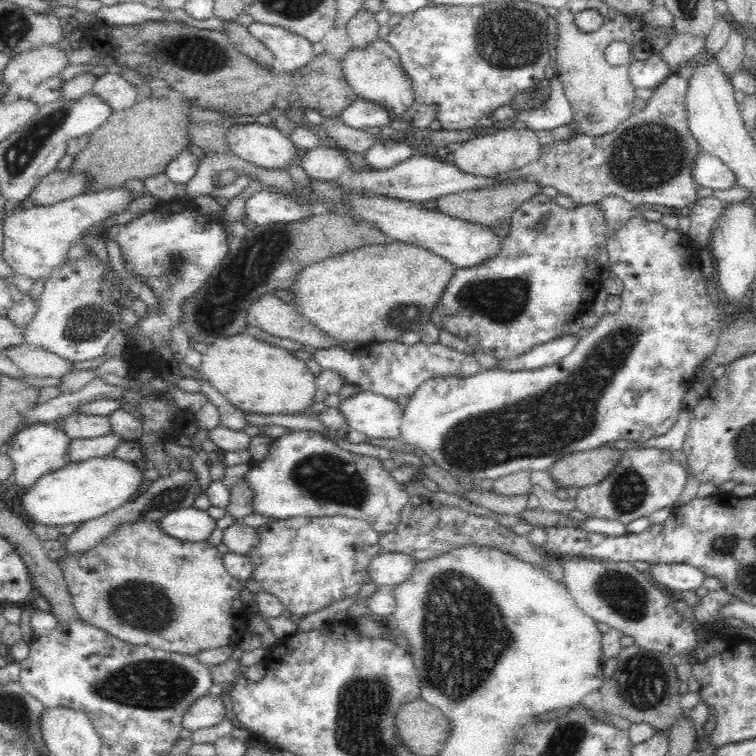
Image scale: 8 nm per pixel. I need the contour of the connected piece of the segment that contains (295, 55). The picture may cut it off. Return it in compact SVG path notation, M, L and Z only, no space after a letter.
M254 21L247 31L272 51L273 68L278 72L292 73L314 56L310 40L278 25Z

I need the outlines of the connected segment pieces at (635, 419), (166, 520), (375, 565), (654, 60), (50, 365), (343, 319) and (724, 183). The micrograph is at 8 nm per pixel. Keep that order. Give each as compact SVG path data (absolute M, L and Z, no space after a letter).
M640 212L634 213L617 231L613 232L605 244L610 270L623 282L623 292L619 294L621 306L618 312L615 314L606 313L593 328L583 331L579 335L574 350L568 356L564 356L564 359L560 360L558 364L544 366L537 370L517 372L482 369L474 376L444 376L426 380L420 384L412 396L409 396L409 402L404 408L404 420L402 420L403 424L398 441L424 450L424 454L433 459L434 467L440 466L442 470L448 471L454 477L496 480L499 476L516 471L529 473L534 470L548 471L550 466L563 456L604 447L609 442L625 440L638 443L668 433L676 425L678 414L682 412L683 408L686 408L682 397L693 384L696 370L702 366L702 362L706 358L710 358L714 354L722 326L717 308L714 307L710 296L708 296L706 279L700 272L698 250L692 246L692 243L682 244L682 235L676 229L669 230L660 221L647 220Z
M195 507L179 508L168 512L158 520L166 534L181 541L207 541L216 527L216 521L206 510Z
M381 552L368 565L372 582L380 585L398 585L415 572L419 560L402 552Z
M653 54L646 60L629 63L629 79L635 88L653 89L672 73L673 70L668 67L661 54Z
M23 343L1 351L2 355L10 359L27 377L62 378L75 371L75 362L57 356L54 352L46 352L45 348L36 345Z
M402 241L386 242L384 244L366 245L361 246L337 255L333 257L321 260L314 264L310 264L298 274L298 284L296 284L296 290L294 292L289 291L295 298L297 312L302 314L305 318L308 318L317 328L320 328L323 332L326 332L329 336L332 336L335 340L342 343L351 341L360 342L361 345L372 342L386 342L396 341L399 335L405 331L420 332L428 323L431 322L431 312L437 309L442 293L446 289L448 280L454 276L455 266L448 262L448 260L430 252L429 250L423 249L416 244L408 244Z
M705 152L698 154L692 168L692 177L696 188L705 186L712 190L726 190L736 184L736 174L728 170L728 166L718 157Z

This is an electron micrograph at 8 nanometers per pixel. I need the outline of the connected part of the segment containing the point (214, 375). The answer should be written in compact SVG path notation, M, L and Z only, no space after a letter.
M251 332L218 338L207 348L200 375L245 413L301 414L314 404L317 391L314 374L306 361L298 360L285 348L257 340Z

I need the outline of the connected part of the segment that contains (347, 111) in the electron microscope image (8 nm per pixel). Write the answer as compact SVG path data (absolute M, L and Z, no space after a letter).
M357 99L351 106L344 108L340 119L352 128L365 129L366 127L388 125L392 121L392 115L390 115L388 107L384 107L382 104Z

